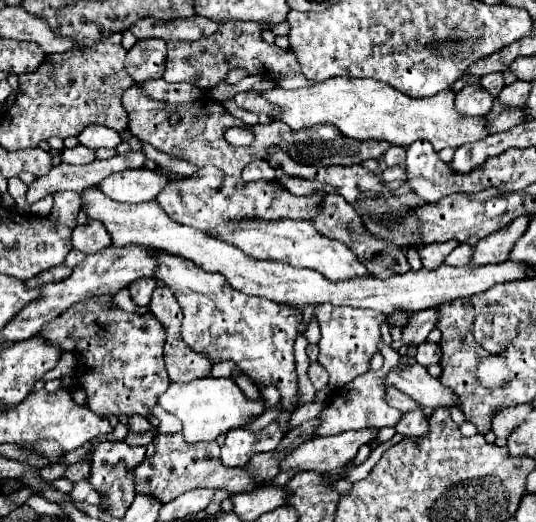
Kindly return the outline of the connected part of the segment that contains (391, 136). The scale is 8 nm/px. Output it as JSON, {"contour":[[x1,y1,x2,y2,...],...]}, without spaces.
{"contour":[[338,76,300,90,284,90,274,86,258,94,276,106,276,110,270,112,270,118,286,122,292,130,332,124,354,140,384,140,400,146,410,146,416,140,428,140,436,152,446,146,458,148,462,144,476,142,488,134,484,130,484,118,476,120,458,116,452,104,456,96,452,90,444,90,434,98,410,98,378,80]]}

